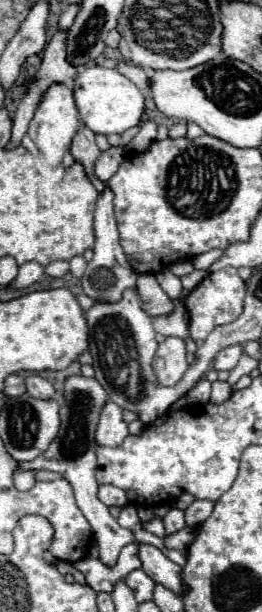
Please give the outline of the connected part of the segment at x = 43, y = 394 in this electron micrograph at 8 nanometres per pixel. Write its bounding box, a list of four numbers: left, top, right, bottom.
[25,374,55,398]

